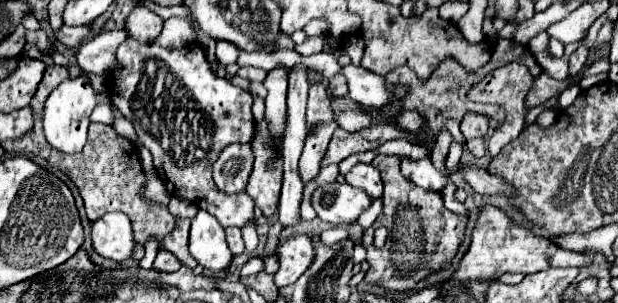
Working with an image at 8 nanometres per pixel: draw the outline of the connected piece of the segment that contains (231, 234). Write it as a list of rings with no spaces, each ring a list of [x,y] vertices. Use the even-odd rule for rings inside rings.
[[[226,228],[226,242],[228,242],[228,248],[232,250],[234,256],[244,252],[244,240],[240,234],[240,228]]]

